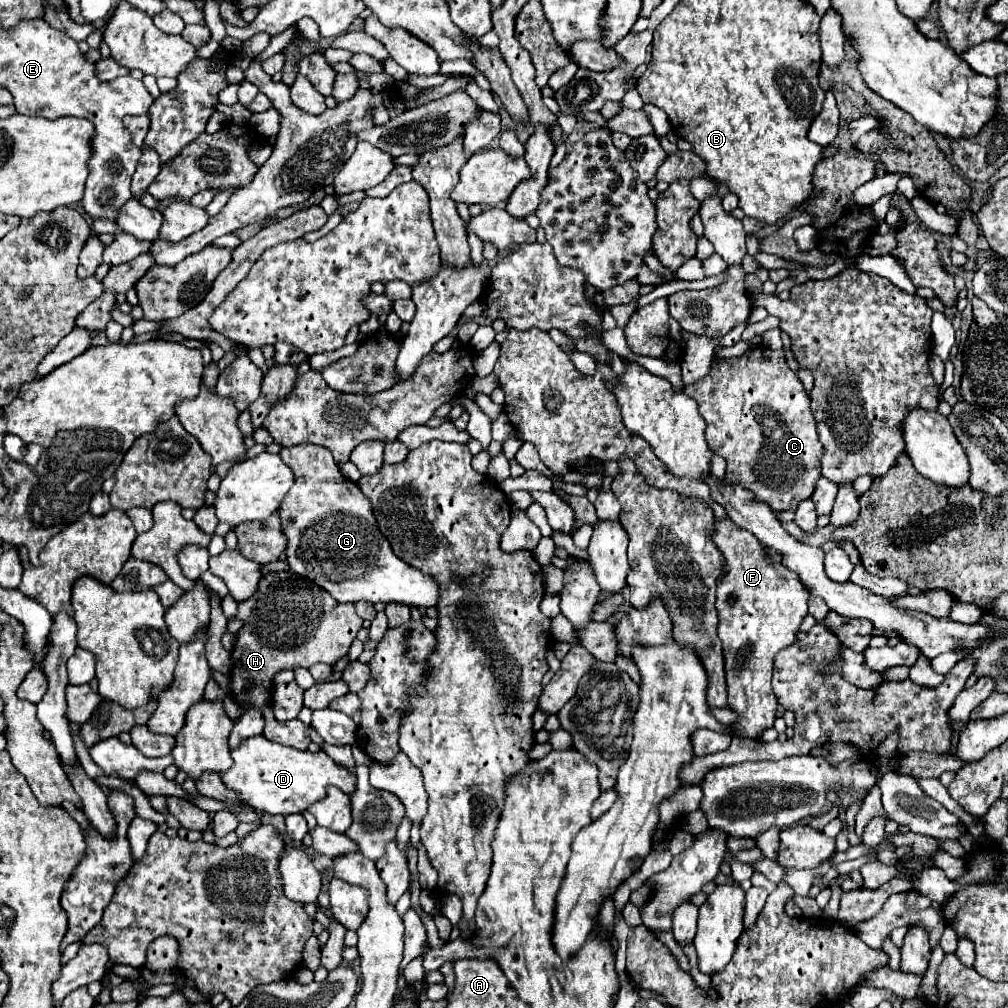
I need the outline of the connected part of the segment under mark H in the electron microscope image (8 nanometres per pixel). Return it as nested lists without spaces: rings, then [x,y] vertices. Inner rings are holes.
[[[292,570],[266,574],[258,584],[256,594],[252,594],[252,598],[242,600],[238,604],[236,618],[240,618],[244,622],[244,626],[234,634],[236,642],[232,648],[232,672],[230,672],[230,696],[232,696],[232,700],[240,706],[242,712],[248,708],[260,708],[264,712],[264,722],[266,722],[264,736],[268,740],[284,744],[284,746],[292,746],[298,750],[306,750],[310,744],[308,726],[300,720],[278,722],[274,718],[274,702],[272,702],[274,676],[280,670],[292,670],[296,666],[310,668],[312,664],[318,664],[318,662],[336,664],[342,656],[348,654],[352,640],[356,638],[358,630],[362,628],[362,618],[354,612],[354,604],[334,602],[332,596],[328,596],[328,592],[324,592],[324,588],[320,588],[318,584],[312,584],[312,580],[304,580],[302,576],[292,574]]]

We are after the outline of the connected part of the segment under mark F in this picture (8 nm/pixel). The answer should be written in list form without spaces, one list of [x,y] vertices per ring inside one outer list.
[[[724,520],[722,524],[714,526],[714,542],[718,550],[724,556],[726,574],[718,584],[716,594],[716,610],[720,616],[718,636],[722,640],[724,648],[724,662],[726,662],[726,688],[728,688],[728,706],[732,712],[738,714],[736,722],[730,724],[730,728],[736,728],[736,736],[744,738],[760,738],[766,728],[774,726],[778,698],[772,692],[770,680],[772,680],[772,668],[774,658],[782,648],[788,648],[798,642],[798,632],[804,616],[808,614],[808,592],[796,580],[796,574],[782,564],[772,562],[766,556],[766,548],[752,536],[750,532],[744,532],[732,524],[732,520]]]

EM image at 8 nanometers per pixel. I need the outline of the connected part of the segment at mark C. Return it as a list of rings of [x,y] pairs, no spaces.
[[[756,346],[750,354],[740,358],[714,358],[710,372],[684,388],[684,394],[698,402],[698,410],[706,420],[706,442],[726,460],[726,484],[744,486],[754,494],[754,500],[766,502],[774,512],[796,510],[802,500],[808,500],[820,480],[822,446],[818,442],[818,428],[810,408],[810,396],[800,378],[786,364],[782,350]]]

